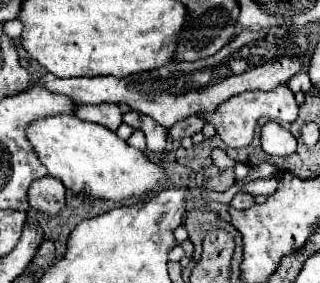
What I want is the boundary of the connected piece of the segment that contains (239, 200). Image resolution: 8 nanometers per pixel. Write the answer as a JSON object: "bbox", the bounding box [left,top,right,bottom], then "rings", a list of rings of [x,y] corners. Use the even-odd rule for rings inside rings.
{"bbox":[231,191,255,209],"rings":[[[239,191],[239,193],[233,197],[231,205],[233,205],[235,209],[247,209],[247,207],[253,207],[253,205],[255,205],[255,197],[249,195],[249,193],[245,193],[245,191]]]}

